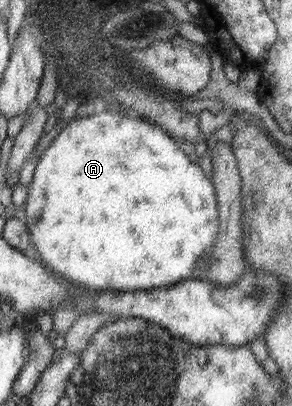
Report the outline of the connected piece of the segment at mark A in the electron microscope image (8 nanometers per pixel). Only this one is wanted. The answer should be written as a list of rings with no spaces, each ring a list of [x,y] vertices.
[[[115,112],[78,116],[62,129],[49,147],[41,153],[39,159],[32,161],[30,166],[34,169],[34,175],[28,185],[26,216],[23,220],[31,234],[31,243],[34,243],[40,256],[39,261],[42,261],[46,268],[74,283],[79,281],[92,289],[118,293],[168,289],[192,279],[196,263],[211,249],[219,234],[219,201],[215,184],[210,181],[210,177],[204,175],[204,171],[194,161],[186,157],[186,153],[178,147],[172,136],[150,119]]]

